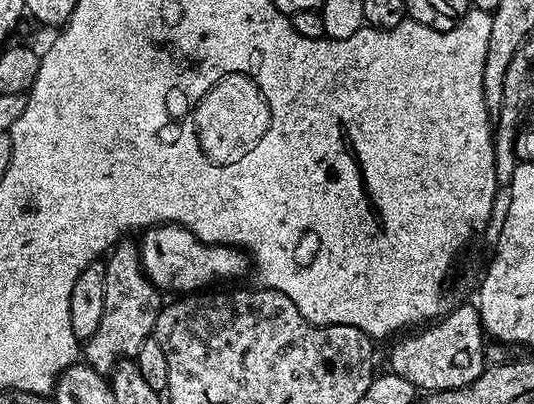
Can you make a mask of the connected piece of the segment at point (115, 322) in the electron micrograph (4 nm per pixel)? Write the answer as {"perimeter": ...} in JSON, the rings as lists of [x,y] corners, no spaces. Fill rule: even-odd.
{"perimeter":[[[132,282],[132,286],[129,288],[129,292],[126,293],[123,303],[117,303],[113,300],[113,286],[106,286],[105,296],[103,297],[103,315],[99,321],[99,327],[95,329],[92,337],[84,340],[83,343],[83,359],[88,366],[93,367],[94,370],[100,373],[109,373],[122,359],[135,357],[139,353],[139,345],[143,345],[143,341],[147,341],[152,336],[157,315],[163,306],[162,300],[152,299],[154,290],[143,290],[141,285]]]}

